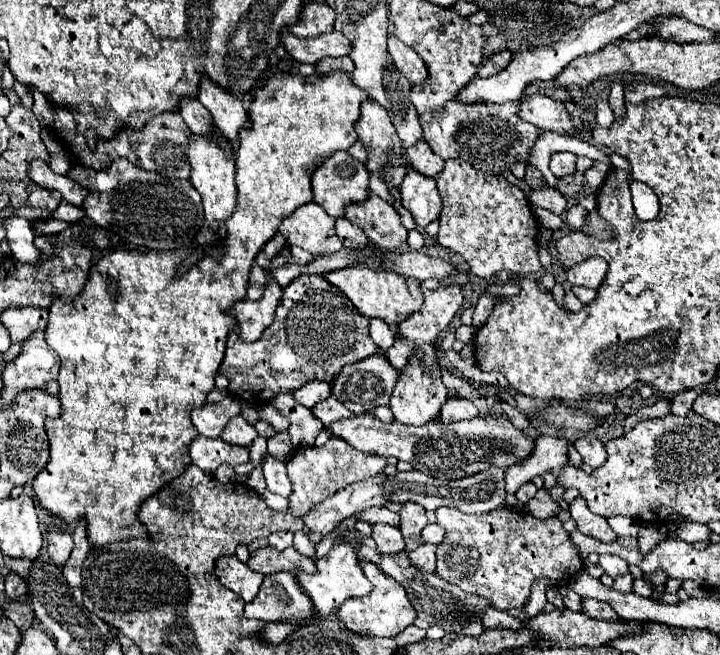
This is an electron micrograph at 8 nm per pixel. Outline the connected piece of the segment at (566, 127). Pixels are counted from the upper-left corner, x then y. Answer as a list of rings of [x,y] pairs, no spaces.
[[[524,95],[522,97],[522,109],[520,109],[524,121],[530,121],[532,125],[538,125],[544,131],[554,131],[562,135],[578,135],[580,129],[572,127],[570,113],[566,111],[562,101],[554,101],[546,95]]]

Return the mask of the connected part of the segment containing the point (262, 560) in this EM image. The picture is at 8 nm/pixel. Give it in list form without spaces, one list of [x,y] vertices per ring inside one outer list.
[[[272,547],[258,549],[250,555],[250,561],[246,563],[252,571],[258,571],[262,575],[272,575],[280,571],[304,571],[306,573],[315,573],[318,571],[315,561],[308,557],[300,555],[294,547],[288,547],[284,551],[276,551]]]

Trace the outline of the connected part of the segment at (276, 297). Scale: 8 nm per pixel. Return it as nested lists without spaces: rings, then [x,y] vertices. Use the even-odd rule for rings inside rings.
[[[270,277],[260,301],[242,299],[230,307],[230,315],[240,323],[240,339],[256,341],[262,335],[262,331],[274,321],[274,311],[282,295],[282,287]]]

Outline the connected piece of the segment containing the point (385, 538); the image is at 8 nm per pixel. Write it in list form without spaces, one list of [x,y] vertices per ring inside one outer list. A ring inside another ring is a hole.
[[[374,525],[372,527],[372,539],[376,541],[378,549],[386,555],[394,555],[394,553],[402,553],[404,551],[404,539],[398,527],[390,527],[390,525]]]

